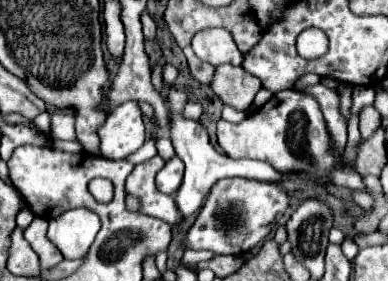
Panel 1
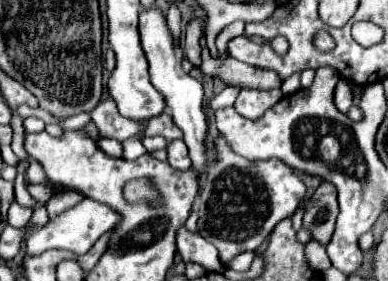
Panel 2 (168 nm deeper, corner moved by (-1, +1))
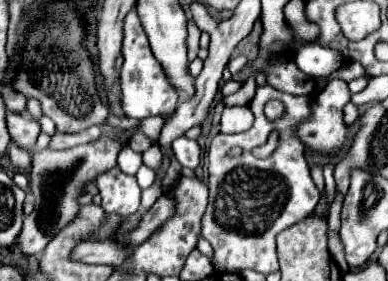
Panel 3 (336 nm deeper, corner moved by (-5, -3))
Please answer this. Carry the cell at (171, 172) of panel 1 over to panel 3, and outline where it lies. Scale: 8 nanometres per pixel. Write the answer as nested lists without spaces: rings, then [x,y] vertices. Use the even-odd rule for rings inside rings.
[[[179,137],[173,141],[171,145],[173,149],[173,155],[175,159],[183,165],[183,167],[189,167],[189,169],[195,169],[199,165],[199,157],[201,157],[201,149],[197,145],[197,141],[191,141],[191,139],[185,139],[185,137]]]

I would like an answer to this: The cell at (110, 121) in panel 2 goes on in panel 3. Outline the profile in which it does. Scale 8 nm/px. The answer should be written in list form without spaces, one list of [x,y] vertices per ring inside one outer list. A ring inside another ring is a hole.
[[[147,117],[141,119],[137,129],[125,131],[121,137],[109,137],[101,135],[97,141],[73,147],[69,151],[41,151],[33,155],[33,165],[31,165],[31,195],[35,197],[35,211],[23,219],[23,229],[19,233],[17,245],[21,247],[23,255],[35,255],[47,247],[47,243],[77,215],[79,205],[77,205],[77,195],[79,187],[83,187],[87,181],[93,181],[99,173],[111,169],[117,165],[117,155],[121,143],[127,143],[135,131],[141,131],[153,143],[157,143],[157,137],[161,133],[165,119],[163,117]]]

